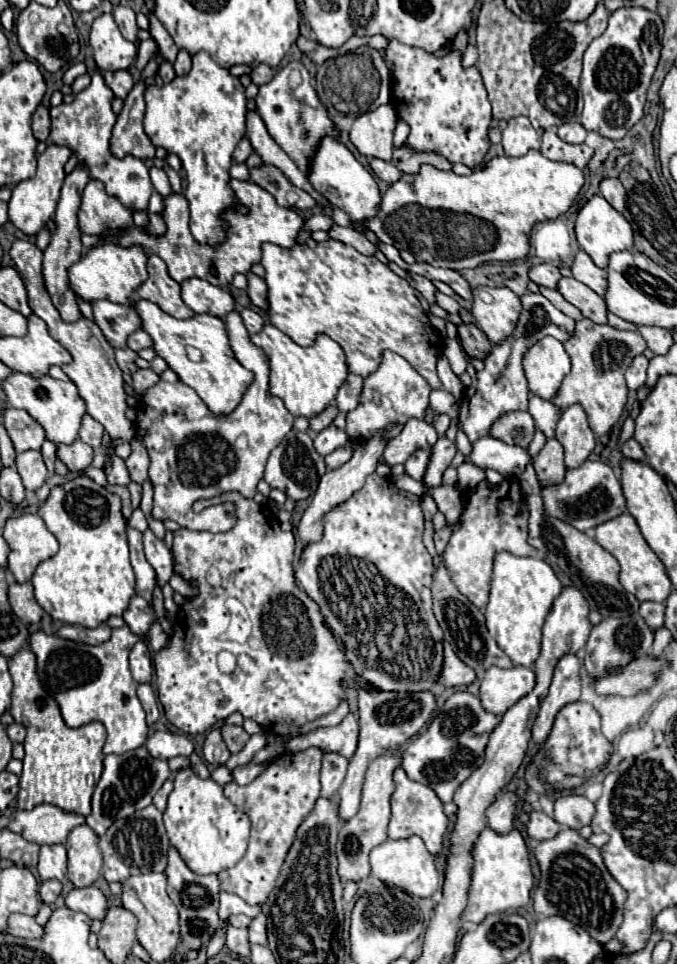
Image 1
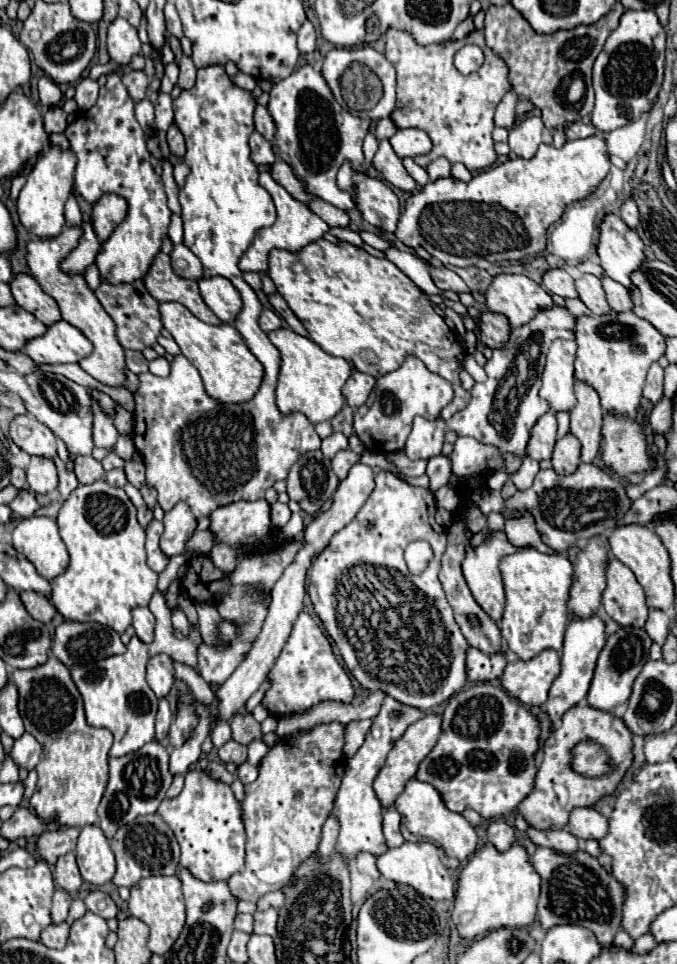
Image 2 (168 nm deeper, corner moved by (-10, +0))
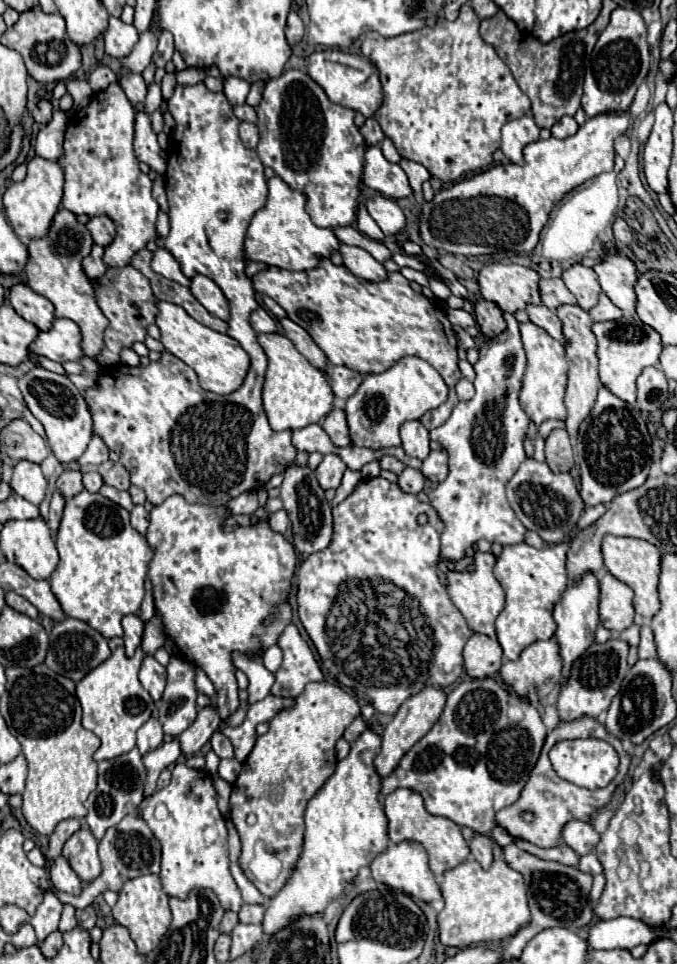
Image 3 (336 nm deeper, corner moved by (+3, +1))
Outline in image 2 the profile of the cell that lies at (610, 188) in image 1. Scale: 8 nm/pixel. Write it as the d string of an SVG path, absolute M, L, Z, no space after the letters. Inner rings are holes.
M628 197L622 205L620 205L620 217L624 219L624 223L628 227L636 227L638 225L638 207L636 207L636 201L632 197Z

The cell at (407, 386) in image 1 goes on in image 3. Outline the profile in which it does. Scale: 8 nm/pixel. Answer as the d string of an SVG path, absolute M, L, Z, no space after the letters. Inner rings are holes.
M405 356L393 368L381 374L369 374L347 400L347 422L355 446L365 448L391 448L401 446L399 426L407 420L419 420L425 412L435 410L447 400L447 386L439 372L421 358Z

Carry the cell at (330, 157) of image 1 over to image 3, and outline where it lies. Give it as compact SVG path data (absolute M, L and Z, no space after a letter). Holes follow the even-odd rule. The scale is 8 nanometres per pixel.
M375 196L367 202L367 210L369 210L371 218L379 224L379 228L383 230L385 236L397 234L405 228L405 214L399 208L397 200L393 200L393 198Z

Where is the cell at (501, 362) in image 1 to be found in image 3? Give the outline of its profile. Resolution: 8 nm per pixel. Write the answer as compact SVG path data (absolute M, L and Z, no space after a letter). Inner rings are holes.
M509 312L503 316L507 330L483 342L479 348L475 396L467 402L459 402L449 420L431 430L431 440L437 440L449 454L449 474L429 494L429 502L445 522L445 532L441 536L441 560L445 562L463 560L465 552L479 540L509 546L523 542L527 532L505 498L505 484L525 458L523 438L531 422L519 406L527 358L521 344L519 322Z

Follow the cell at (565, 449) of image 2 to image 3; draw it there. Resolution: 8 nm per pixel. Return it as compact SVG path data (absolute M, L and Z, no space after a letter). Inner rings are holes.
M553 430L545 440L547 464L553 472L567 472L573 468L573 452L567 430Z

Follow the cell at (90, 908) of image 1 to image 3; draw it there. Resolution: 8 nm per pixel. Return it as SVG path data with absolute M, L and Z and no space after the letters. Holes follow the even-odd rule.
M87 906L85 910L77 910L77 926L79 928L83 928L83 930L91 930L93 926L95 926L95 910L93 910L93 906Z

